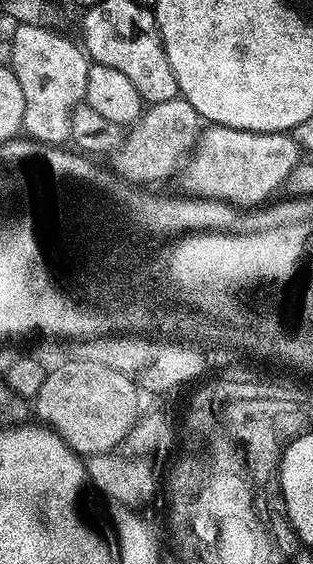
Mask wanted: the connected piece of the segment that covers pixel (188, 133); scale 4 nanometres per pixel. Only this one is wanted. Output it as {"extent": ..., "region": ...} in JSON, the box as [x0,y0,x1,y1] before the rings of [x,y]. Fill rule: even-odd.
{"extent":[110,95,202,187],"region":[[[177,95],[174,99],[166,99],[166,103],[148,105],[138,120],[123,134],[120,144],[112,149],[110,168],[124,181],[129,181],[134,186],[148,187],[151,181],[158,181],[167,173],[174,172],[176,164],[178,169],[186,150],[200,135],[201,127],[202,119],[198,111],[190,107],[185,97]]]}

